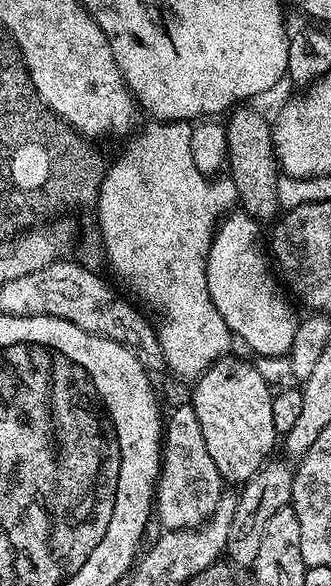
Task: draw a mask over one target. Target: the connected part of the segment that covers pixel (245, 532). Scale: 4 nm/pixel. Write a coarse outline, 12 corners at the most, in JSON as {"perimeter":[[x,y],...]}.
{"perimeter":[[269,458],[243,484],[226,555],[251,568],[270,517],[292,502],[293,464]]}

